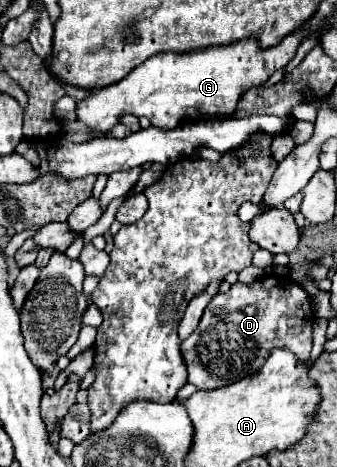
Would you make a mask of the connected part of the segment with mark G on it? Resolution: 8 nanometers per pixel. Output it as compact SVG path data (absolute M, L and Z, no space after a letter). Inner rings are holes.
M302 27L286 35L274 47L262 47L254 35L222 47L208 47L190 53L166 53L154 55L136 67L122 83L94 91L94 95L78 103L78 121L86 123L94 131L108 133L124 115L148 117L154 127L174 129L193 113L193 119L210 115L232 117L240 97L254 85L262 85L278 69L284 69L296 55L298 45L312 33L310 27Z

